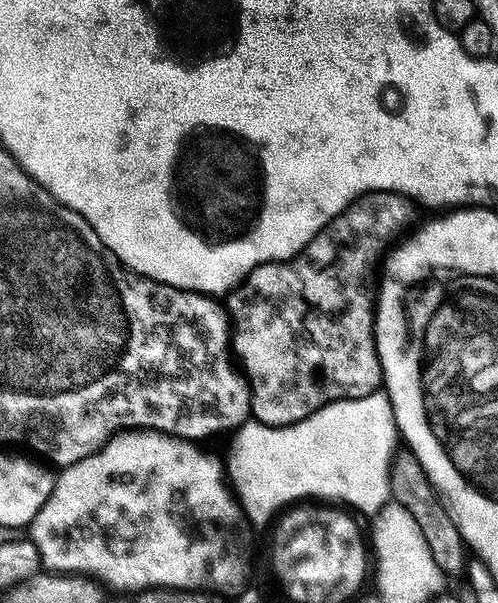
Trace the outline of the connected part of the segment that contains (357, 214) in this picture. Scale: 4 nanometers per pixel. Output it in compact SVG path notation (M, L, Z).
M369 191L368 194L364 195L357 202L353 203L351 207L348 208L344 214L339 215L333 223L328 224L327 227L321 229L317 235L308 242L307 247L304 250L297 253L297 255L292 256L291 259L282 259L279 263L263 263L262 266L256 267L252 272L242 280L239 287L235 288L227 296L228 303L226 302L227 310L230 312L231 322L234 324L234 353L236 347L236 353L240 357L241 361L244 362L244 367L242 366L243 374L246 376L252 393L252 409L251 414L254 416L255 422L264 423L267 427L289 427L292 423L297 423L306 418L307 415L312 415L316 411L320 411L327 403L336 403L340 399L357 399L358 397L366 397L370 393L381 390L382 380L384 377L384 370L380 367L380 358L376 352L376 333L374 330L374 324L376 321L376 313L374 310L374 279L372 283L372 274L377 274L378 264L385 258L386 252L397 242L396 239L408 226L412 223L412 218L416 215L416 210L418 210L417 204L413 200L409 199L406 195L399 195L396 191Z

